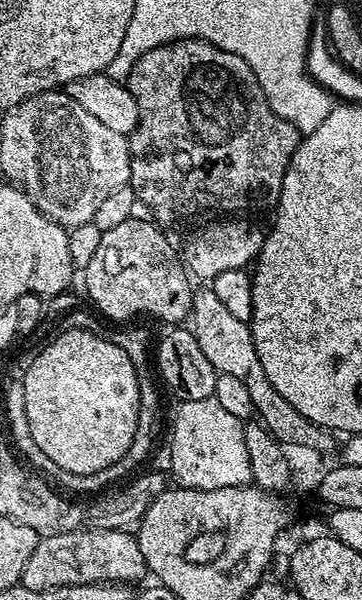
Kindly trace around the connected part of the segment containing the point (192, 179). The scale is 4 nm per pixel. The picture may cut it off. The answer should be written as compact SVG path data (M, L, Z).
M188 37L184 41L173 41L171 45L154 47L154 51L146 51L138 59L136 66L132 68L132 74L126 82L128 90L134 95L138 103L138 111L141 113L140 122L136 125L136 130L128 137L128 148L132 151L132 189L136 192L137 202L146 205L155 224L161 227L169 227L175 221L184 221L187 217L192 217L195 213L220 213L216 215L236 215L239 209L244 209L248 205L248 196L252 193L255 185L260 185L264 193L269 193L272 199L279 198L282 179L290 167L290 159L294 151L300 146L302 134L298 132L289 121L284 121L281 117L276 117L266 103L266 95L254 75L250 71L250 63L230 51L211 45L209 41L200 41L196 37Z

